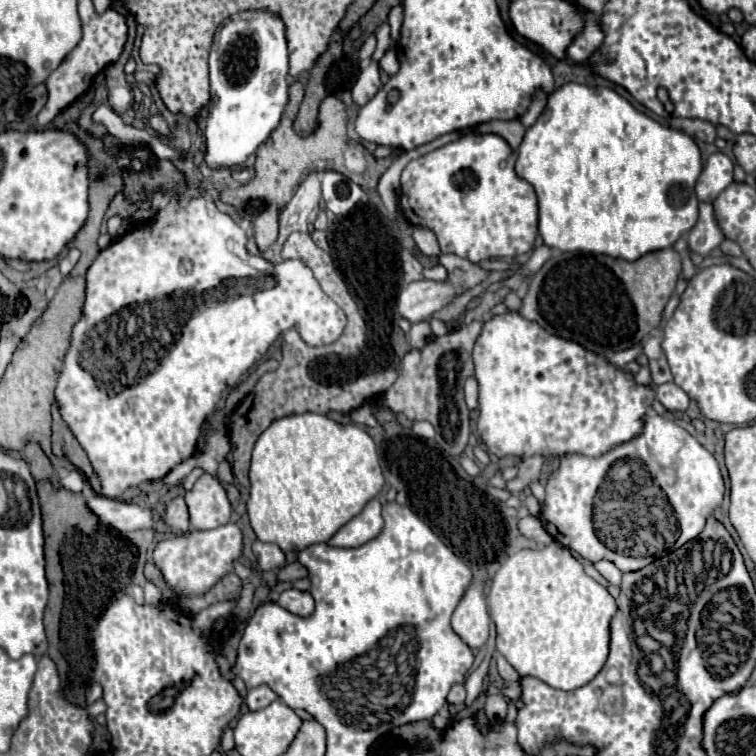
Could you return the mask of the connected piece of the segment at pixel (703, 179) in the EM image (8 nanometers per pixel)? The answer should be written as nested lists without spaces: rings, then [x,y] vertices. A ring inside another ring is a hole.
[[[715,152],[707,158],[705,168],[697,180],[695,194],[699,202],[713,202],[721,190],[733,182],[733,162],[723,154]]]

